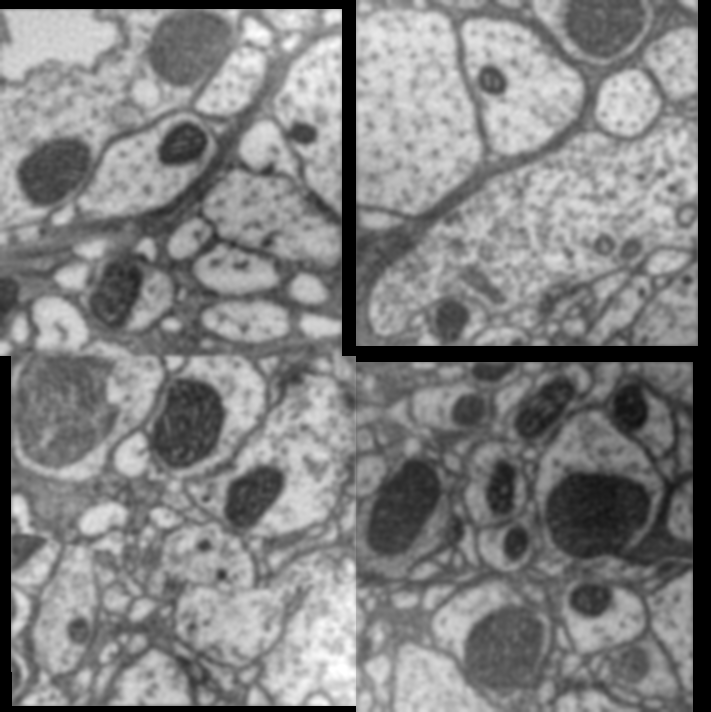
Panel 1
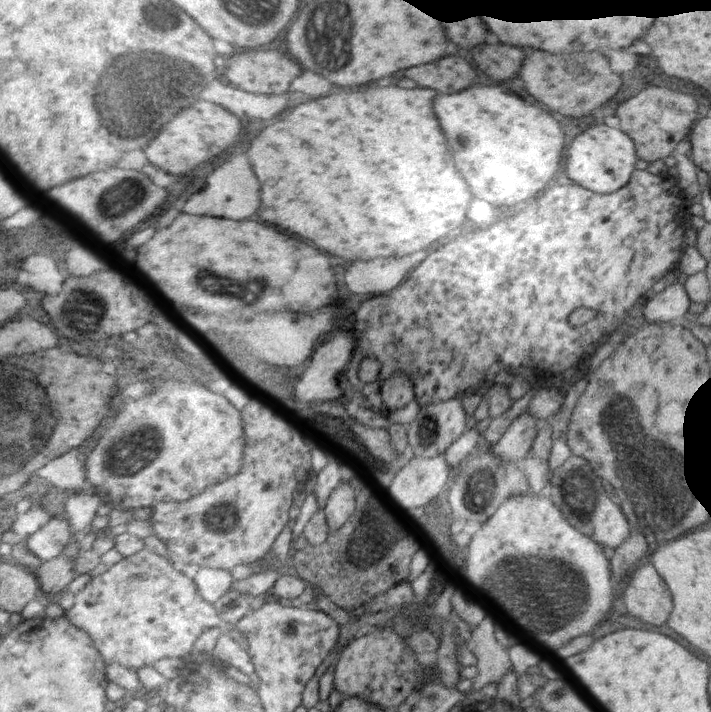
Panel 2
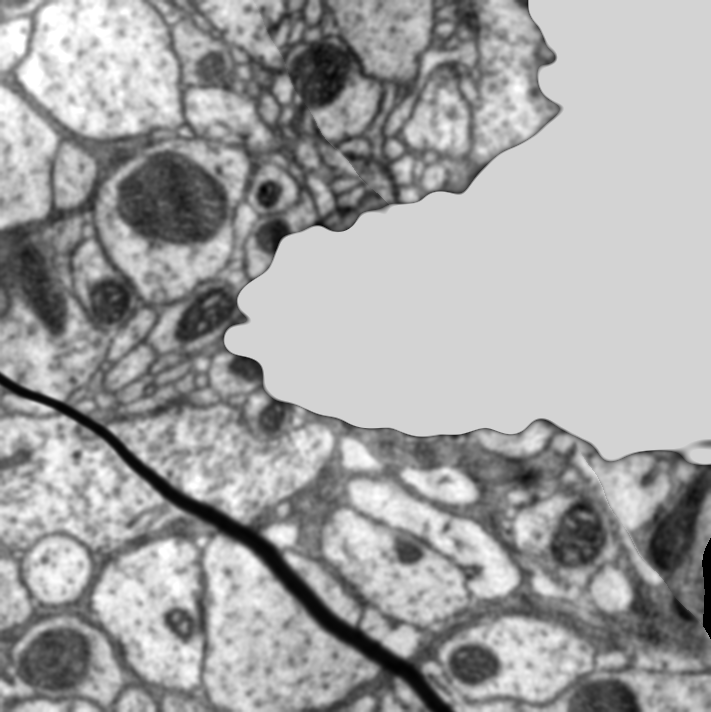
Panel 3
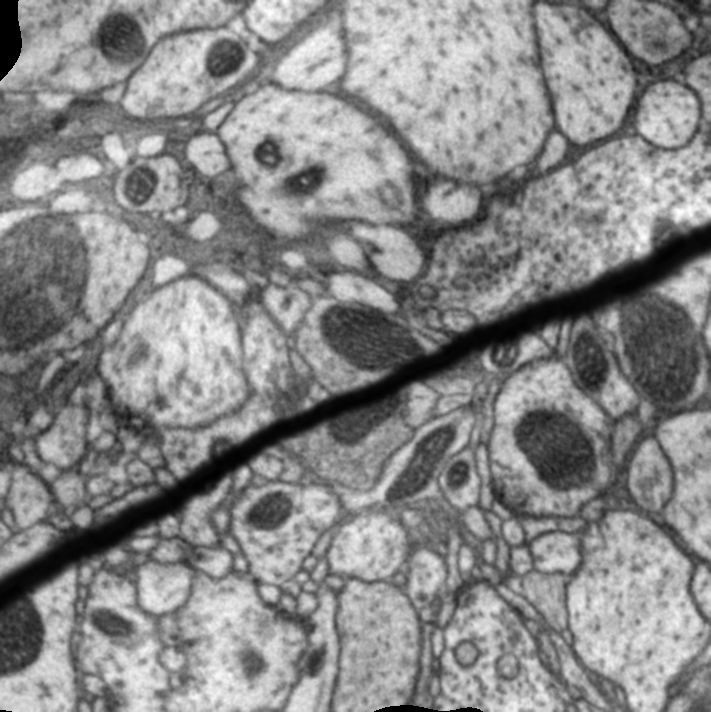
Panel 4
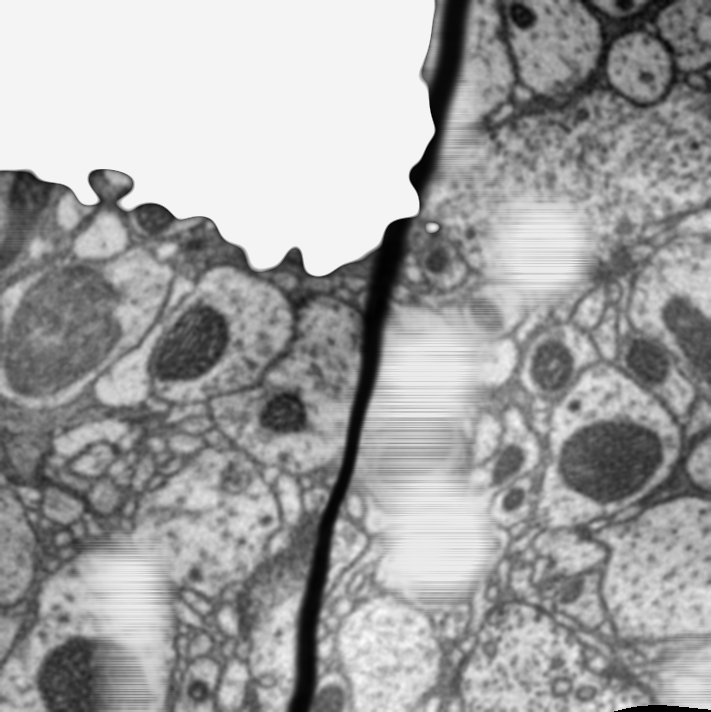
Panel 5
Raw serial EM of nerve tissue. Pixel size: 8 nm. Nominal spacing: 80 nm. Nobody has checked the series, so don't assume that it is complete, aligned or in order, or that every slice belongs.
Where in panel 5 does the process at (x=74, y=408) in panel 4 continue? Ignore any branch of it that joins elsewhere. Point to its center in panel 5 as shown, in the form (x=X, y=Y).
(x=90, y=465)

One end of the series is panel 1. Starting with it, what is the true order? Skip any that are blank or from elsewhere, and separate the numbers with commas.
1, 3, 5, 2, 4

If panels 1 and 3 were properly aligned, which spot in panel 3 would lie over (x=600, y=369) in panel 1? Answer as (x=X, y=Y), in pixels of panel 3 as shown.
(x=130, y=353)

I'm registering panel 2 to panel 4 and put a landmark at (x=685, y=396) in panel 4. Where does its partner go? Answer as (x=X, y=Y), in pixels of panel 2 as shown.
(x=682, y=530)

